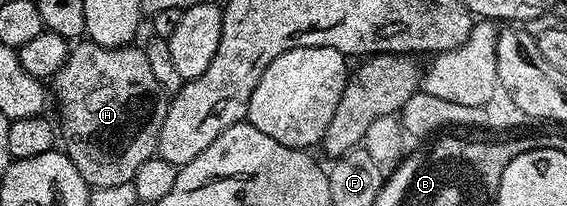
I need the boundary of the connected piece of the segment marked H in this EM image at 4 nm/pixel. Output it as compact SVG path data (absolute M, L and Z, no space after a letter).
M90 42L76 43L65 66L57 70L54 84L53 100L59 103L63 119L61 136L67 139L65 151L88 188L129 184L137 174L137 166L156 155L159 128L168 105L142 47L106 48Z

